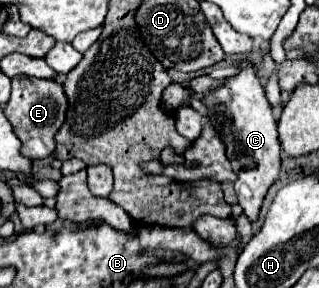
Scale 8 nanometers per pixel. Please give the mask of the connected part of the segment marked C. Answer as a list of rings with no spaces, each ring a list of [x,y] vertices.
[[[249,60],[235,62],[239,68],[237,74],[221,80],[219,86],[211,88],[203,104],[207,106],[207,120],[217,130],[221,142],[225,144],[225,152],[231,168],[237,174],[235,194],[241,204],[245,216],[253,222],[257,220],[261,202],[267,194],[267,188],[279,178],[281,168],[281,146],[277,142],[277,120],[271,114],[271,104],[265,96],[263,86],[257,78],[257,68]]]

